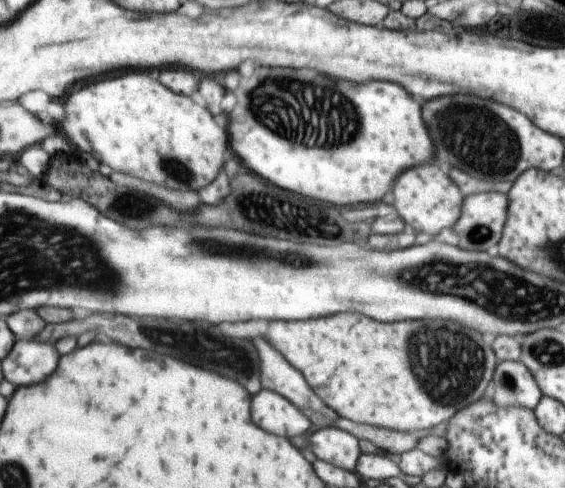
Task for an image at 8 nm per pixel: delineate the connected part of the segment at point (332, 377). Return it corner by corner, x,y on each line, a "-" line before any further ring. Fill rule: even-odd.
339,313
337,317
319,317
319,319
305,319
305,321
269,321
267,323
267,333
262,339
275,349
286,361
293,367
307,383
307,386
315,393
315,396
339,418
356,422
357,424
366,424
375,428
384,428
397,432
423,431
423,429
432,429
444,425
445,421
452,420
456,414
469,405
476,403
485,389
491,383
492,374
496,370
497,360
491,347
483,341
483,337
455,321
395,321
393,325
389,323
377,323
365,315
357,313

